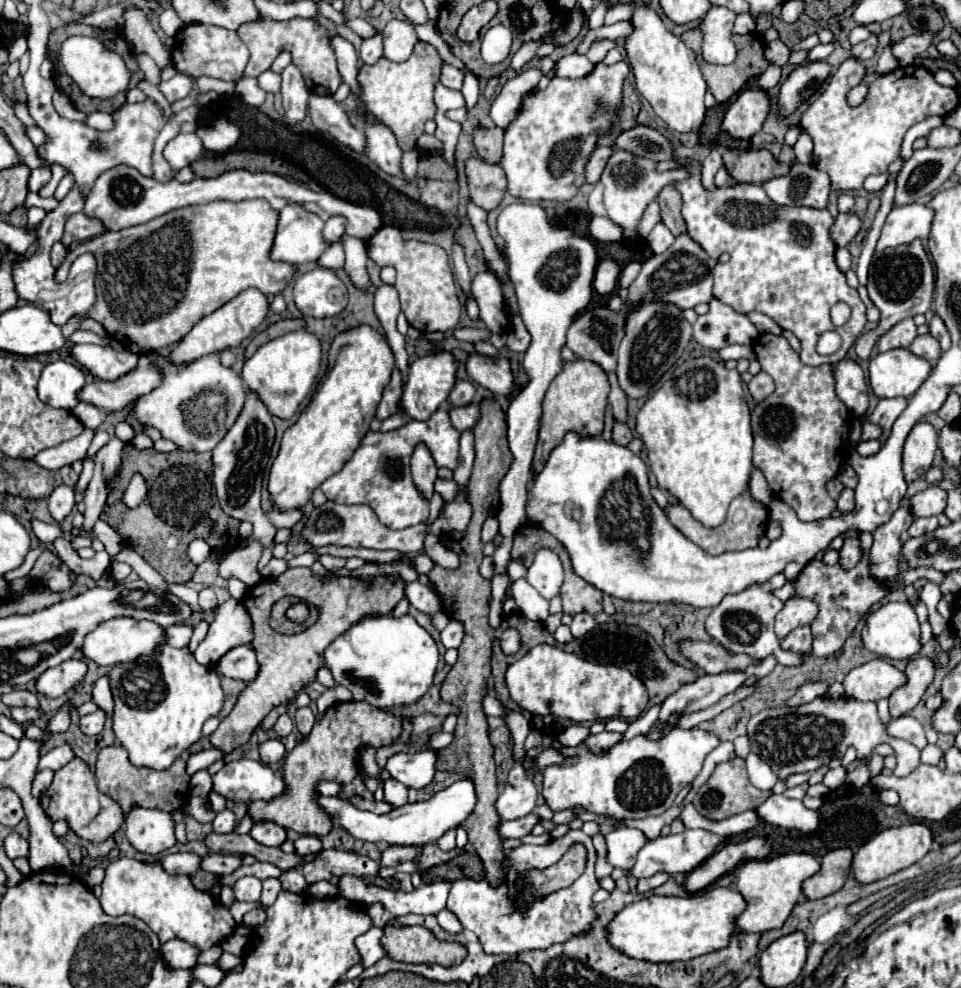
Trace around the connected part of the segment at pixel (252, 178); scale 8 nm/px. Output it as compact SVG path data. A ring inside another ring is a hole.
M116 165L112 169L104 171L96 179L96 183L86 199L84 213L88 217L98 217L110 231L118 231L124 227L146 223L158 215L164 215L172 209L186 207L186 205L200 205L200 203L216 201L216 199L244 201L244 199L256 199L256 197L266 199L276 211L280 211L286 205L300 205L306 211L316 213L322 221L328 221L334 215L342 215L348 219L346 235L356 237L364 243L368 241L368 237L372 237L372 233L376 233L376 229L380 229L380 225L384 225L382 213L374 207L344 201L328 191L316 193L316 191L308 189L304 183L298 183L294 179L286 179L276 173L250 173L246 169L234 169L234 171L222 173L220 177L214 177L214 179L200 179L198 177L198 179L182 185L176 179L170 183L160 183L154 177L140 175L138 169L132 169L128 165Z

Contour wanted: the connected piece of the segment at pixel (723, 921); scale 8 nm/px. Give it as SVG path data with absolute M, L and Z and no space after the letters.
M714 887L688 897L646 897L624 907L608 927L608 941L634 959L652 963L688 961L724 949L736 927L736 917L746 909L744 897L734 887Z

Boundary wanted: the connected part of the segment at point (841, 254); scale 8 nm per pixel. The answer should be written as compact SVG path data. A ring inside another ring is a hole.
M840 247L840 249L836 251L836 265L838 265L838 269L844 271L844 273L850 269L850 265L852 265L852 255L850 255L848 247Z

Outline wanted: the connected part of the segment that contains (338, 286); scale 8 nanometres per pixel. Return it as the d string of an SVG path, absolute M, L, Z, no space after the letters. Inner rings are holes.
M310 269L294 283L296 307L310 317L334 317L348 303L346 285L330 269Z

